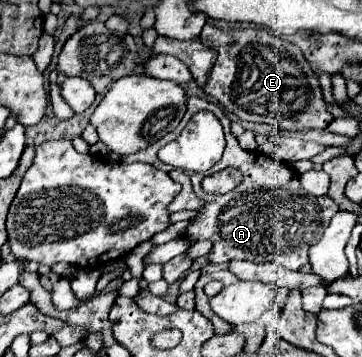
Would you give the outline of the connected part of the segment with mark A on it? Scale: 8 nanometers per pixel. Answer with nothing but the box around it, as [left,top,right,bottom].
[186,97,340,271]

